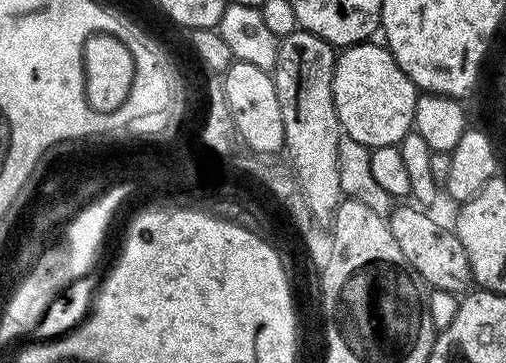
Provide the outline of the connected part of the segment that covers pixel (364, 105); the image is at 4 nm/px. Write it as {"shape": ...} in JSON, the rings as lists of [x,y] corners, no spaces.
{"shape":[[[374,43],[353,44],[350,48],[341,49],[334,61],[332,82],[336,114],[343,133],[371,150],[396,146],[412,131],[420,95],[408,74],[400,70],[390,49]]]}

